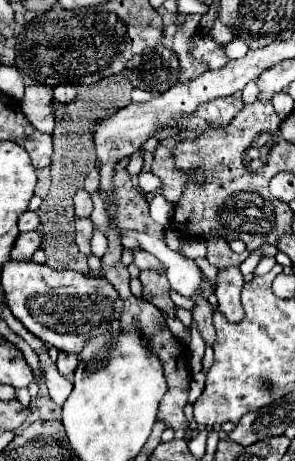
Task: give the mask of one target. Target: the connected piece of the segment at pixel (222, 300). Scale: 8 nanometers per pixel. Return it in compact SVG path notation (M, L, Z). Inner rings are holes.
M239 266L219 270L215 294L219 300L219 310L227 316L229 322L239 322L243 318L243 306L239 300L241 288L243 288L243 276L239 272Z

